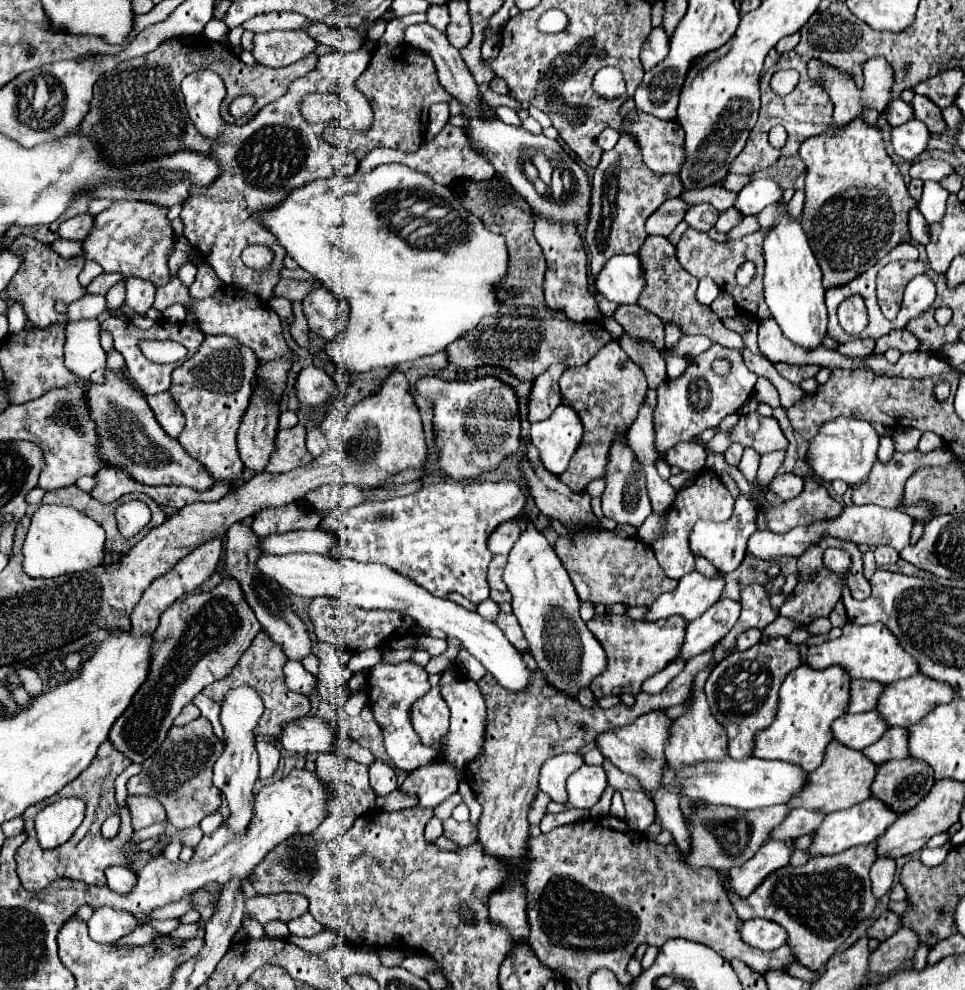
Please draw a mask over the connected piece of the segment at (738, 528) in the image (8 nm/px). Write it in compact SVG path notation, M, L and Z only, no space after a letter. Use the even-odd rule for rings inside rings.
M739 494L737 500L735 500L733 516L729 520L725 520L725 522L703 522L701 520L701 522L695 524L695 528L689 536L693 554L705 556L721 572L733 572L747 554L749 536L757 530L757 514L759 514L759 504L755 500Z

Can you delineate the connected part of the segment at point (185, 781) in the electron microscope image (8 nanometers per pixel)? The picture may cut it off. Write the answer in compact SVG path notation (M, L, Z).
M197 718L187 726L173 726L163 744L143 762L143 770L127 782L129 796L151 796L159 800L169 814L169 822L177 828L197 826L205 816L221 804L221 792L211 782L215 760L221 756L223 742L213 734L207 718Z

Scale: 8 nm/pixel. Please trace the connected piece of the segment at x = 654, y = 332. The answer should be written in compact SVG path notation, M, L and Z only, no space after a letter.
M627 308L625 314L625 332L633 334L635 338L651 340L661 350L663 344L663 320L655 314L645 312L643 308Z

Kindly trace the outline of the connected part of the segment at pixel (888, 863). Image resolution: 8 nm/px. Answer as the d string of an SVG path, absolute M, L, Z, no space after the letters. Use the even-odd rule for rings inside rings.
M877 858L873 868L871 868L871 882L873 882L873 892L876 898L881 898L883 894L889 892L897 872L897 862L893 858Z

